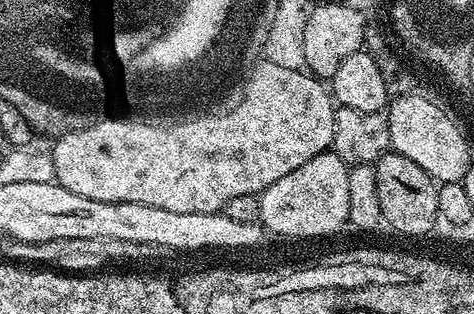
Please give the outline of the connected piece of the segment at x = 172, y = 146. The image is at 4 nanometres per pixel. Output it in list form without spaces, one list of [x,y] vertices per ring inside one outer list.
[[[260,63],[229,117],[205,119],[189,126],[174,123],[174,127],[131,122],[130,118],[112,123],[104,119],[83,130],[65,133],[54,141],[55,149],[49,152],[54,179],[65,186],[65,190],[81,194],[81,198],[97,198],[97,202],[137,202],[141,206],[177,210],[177,214],[222,212],[230,200],[241,194],[262,194],[277,178],[293,174],[297,166],[305,166],[309,158],[328,151],[334,142],[336,105],[330,91],[322,79],[297,69]]]

